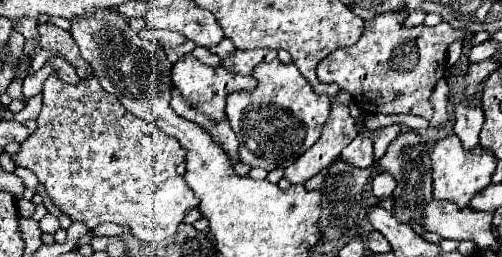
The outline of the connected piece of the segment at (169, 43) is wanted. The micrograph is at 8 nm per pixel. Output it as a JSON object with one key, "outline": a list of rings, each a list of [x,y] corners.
{"outline":[[[146,28],[140,32],[140,36],[144,36],[144,32],[148,34],[156,34],[160,46],[164,48],[166,56],[170,62],[178,62],[178,58],[182,58],[184,54],[190,54],[196,46],[194,42],[190,42],[188,38],[184,38],[182,34],[178,32],[172,32],[172,30],[156,30],[156,28]]]}

